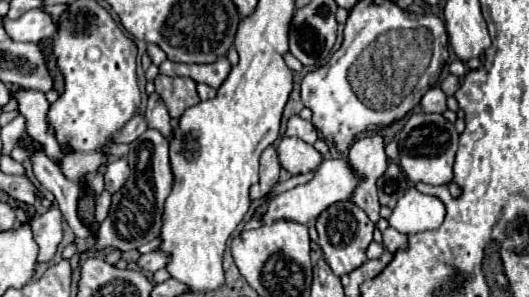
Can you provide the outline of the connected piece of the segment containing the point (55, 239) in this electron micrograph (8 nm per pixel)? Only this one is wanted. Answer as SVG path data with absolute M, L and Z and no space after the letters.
M49 210L43 216L35 216L27 224L31 226L33 238L39 244L39 258L37 262L49 262L55 256L55 250L63 238L63 226L61 226L63 214L61 210Z

